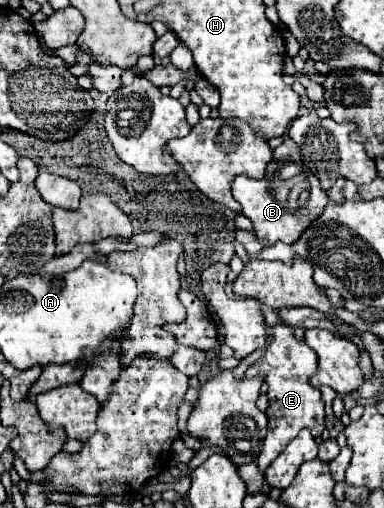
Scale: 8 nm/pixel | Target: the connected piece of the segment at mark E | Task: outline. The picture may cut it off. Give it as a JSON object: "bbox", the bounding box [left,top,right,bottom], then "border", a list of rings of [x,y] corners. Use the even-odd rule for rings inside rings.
{"bbox":[248,324,324,474],"border":[[[286,324],[272,326],[272,342],[262,358],[258,358],[248,370],[248,376],[262,376],[268,384],[268,434],[264,438],[264,448],[256,458],[260,474],[270,466],[270,462],[286,448],[286,444],[298,436],[302,428],[308,428],[312,436],[320,436],[324,430],[324,404],[320,400],[320,390],[308,384],[308,378],[318,370],[316,352],[304,342],[296,340],[292,328]]]}

